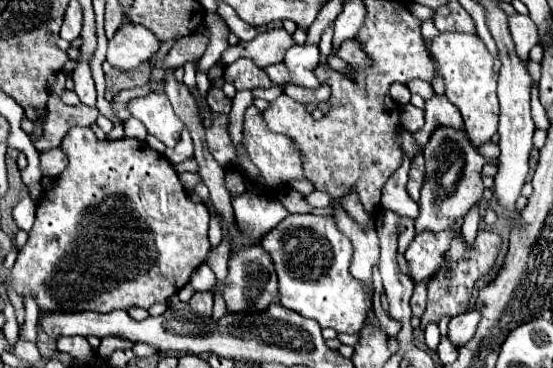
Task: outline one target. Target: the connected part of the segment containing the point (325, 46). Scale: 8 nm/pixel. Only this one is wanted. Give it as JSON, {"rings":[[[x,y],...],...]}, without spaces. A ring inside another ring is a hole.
{"rings":[[[330,23],[330,27],[326,27],[326,31],[322,33],[322,41],[318,45],[318,49],[324,57],[332,55],[332,35],[334,35],[334,23]]]}

